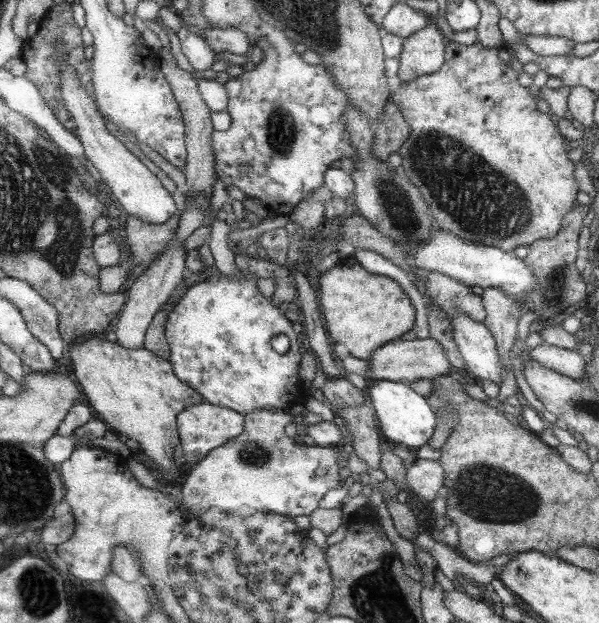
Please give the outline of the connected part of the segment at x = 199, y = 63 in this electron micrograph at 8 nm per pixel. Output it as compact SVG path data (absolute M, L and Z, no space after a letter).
M184 25L175 34L179 39L181 52L190 66L196 71L208 70L215 58L211 45L207 41L203 42L199 35L187 31Z

